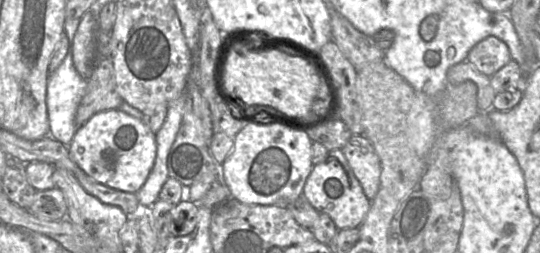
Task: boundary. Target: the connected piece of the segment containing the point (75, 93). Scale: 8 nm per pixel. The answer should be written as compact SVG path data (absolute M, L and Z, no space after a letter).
M65 19L64 32L69 36L69 47L65 59L48 79L46 88L46 106L49 122L49 135L54 140L65 146L69 146L76 132L76 112L78 106L87 91L87 80L80 77L73 65L72 45L80 19Z

